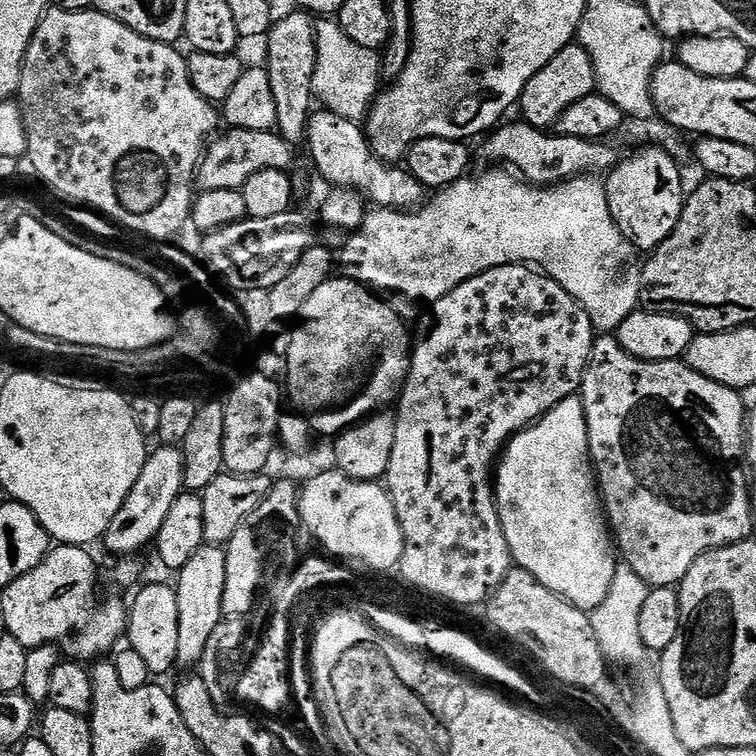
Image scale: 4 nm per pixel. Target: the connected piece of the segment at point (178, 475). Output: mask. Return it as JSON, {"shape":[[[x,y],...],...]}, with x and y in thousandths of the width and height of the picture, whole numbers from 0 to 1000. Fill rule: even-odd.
{"shape":[[[206,590],[193,606],[193,616],[188,616],[188,627],[183,627],[183,638],[177,638],[177,648],[167,659],[161,675],[151,685],[151,690],[140,701],[135,724],[149,730],[149,737],[179,737],[190,724],[200,721],[214,701],[214,690],[220,690],[220,680],[235,664],[243,643],[243,601],[233,590]]]}

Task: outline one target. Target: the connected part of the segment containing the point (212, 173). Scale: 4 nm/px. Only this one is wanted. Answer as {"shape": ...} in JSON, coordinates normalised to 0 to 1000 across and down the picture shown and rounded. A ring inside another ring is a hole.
{"shape":[[[303,168],[302,175],[292,173],[276,189],[270,210],[265,213],[265,221],[259,229],[259,242],[265,254],[272,251],[310,251],[321,250],[323,242],[344,225],[373,225],[381,228],[388,221],[388,192],[377,188],[369,175],[348,175],[347,172],[320,172]]]}

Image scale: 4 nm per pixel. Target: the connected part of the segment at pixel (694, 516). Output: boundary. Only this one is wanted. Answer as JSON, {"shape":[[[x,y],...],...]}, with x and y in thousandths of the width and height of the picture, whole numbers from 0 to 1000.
{"shape":[[[794,442],[790,443],[788,455],[783,460],[783,467],[778,475],[778,488],[772,492],[772,504],[767,507],[765,522],[775,542],[775,569],[778,570],[778,589],[780,590],[780,601],[783,602],[783,616],[788,620],[788,632],[794,643],[794,655],[799,663],[799,676],[804,685],[807,702],[812,710],[812,720],[817,726],[819,734],[823,737],[824,745],[829,747],[829,750],[836,751],[839,759],[844,759],[844,765],[849,765],[862,778],[888,778],[898,774],[899,769],[907,765],[913,749],[918,749],[918,743],[923,743],[923,738],[929,738],[935,730],[942,730],[947,725],[959,725],[967,720],[975,720],[976,717],[991,713],[991,710],[996,708],[995,651],[989,647],[989,628],[992,628],[992,624],[987,618],[987,604],[989,601],[989,585],[987,581],[987,538],[984,540],[984,529],[979,525],[983,522],[980,522],[975,515],[967,513],[966,511],[955,511],[950,505],[939,505],[939,500],[923,495],[923,489],[914,487],[903,475],[865,479],[864,476],[845,476],[844,474],[839,474],[839,468],[823,463],[823,458],[815,451],[813,443]]]}

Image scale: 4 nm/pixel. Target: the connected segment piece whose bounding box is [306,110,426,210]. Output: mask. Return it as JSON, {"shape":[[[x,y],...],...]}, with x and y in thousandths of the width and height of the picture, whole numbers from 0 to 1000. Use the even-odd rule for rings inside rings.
{"shape":[[[433,146],[414,147],[407,156],[406,196],[419,225],[439,246],[450,251],[470,251],[499,275],[548,278],[562,269],[561,245],[533,221],[520,220],[495,206],[483,171],[475,163],[460,160]]]}

